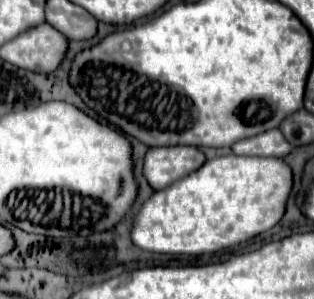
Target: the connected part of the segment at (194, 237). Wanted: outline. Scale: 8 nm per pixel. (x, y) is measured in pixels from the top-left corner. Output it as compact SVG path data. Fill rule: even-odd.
M226 155L206 161L198 171L156 191L136 215L132 241L144 251L170 255L216 253L244 243L284 217L292 191L292 169L276 157Z

